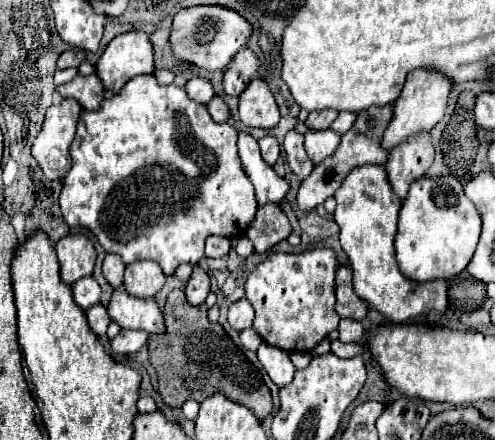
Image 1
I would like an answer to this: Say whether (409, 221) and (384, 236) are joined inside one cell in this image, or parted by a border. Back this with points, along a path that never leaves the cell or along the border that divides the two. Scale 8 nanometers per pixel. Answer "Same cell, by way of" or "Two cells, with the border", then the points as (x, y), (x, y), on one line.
Two cells, with the border (403, 199), (395, 237), (395, 253), (399, 269), (410, 280), (427, 282), (442, 279), (447, 281)

